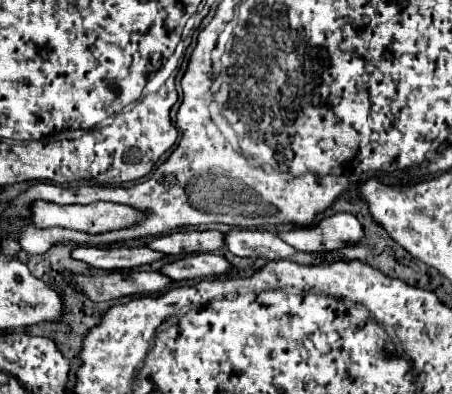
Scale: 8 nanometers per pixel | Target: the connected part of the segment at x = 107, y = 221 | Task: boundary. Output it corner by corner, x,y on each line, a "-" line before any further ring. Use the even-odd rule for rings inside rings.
35,203
33,223
37,227
67,227
85,233
105,233
133,225
143,215
127,205
115,203
91,203
91,205
55,205

